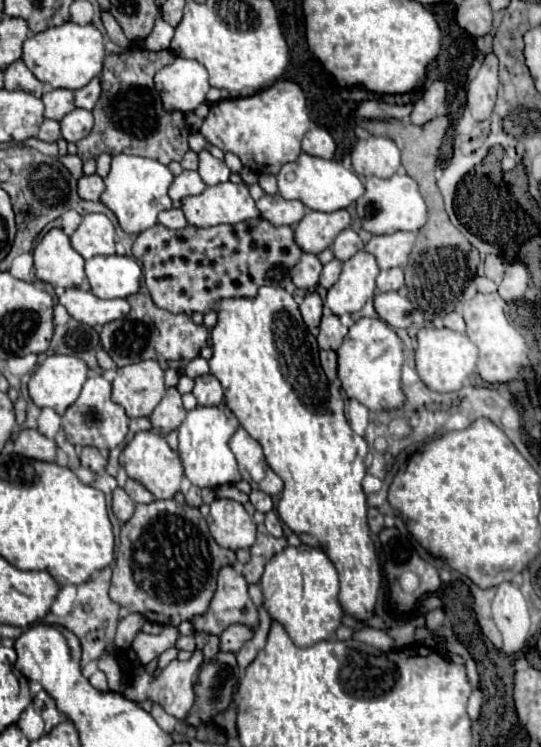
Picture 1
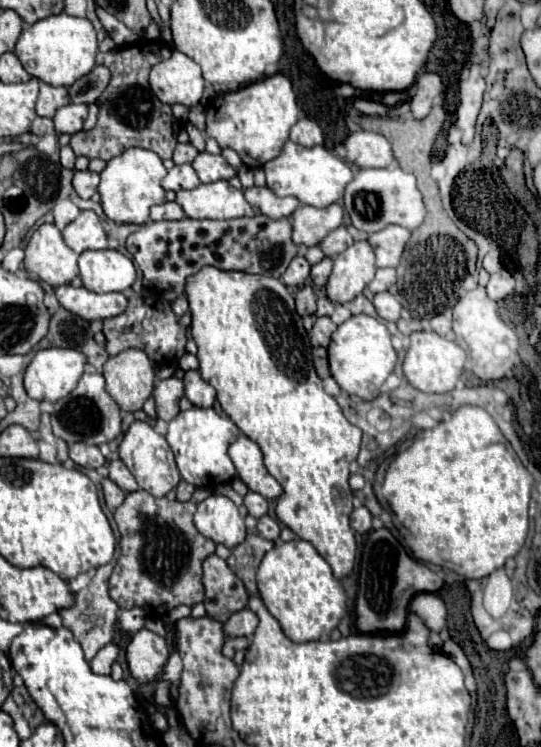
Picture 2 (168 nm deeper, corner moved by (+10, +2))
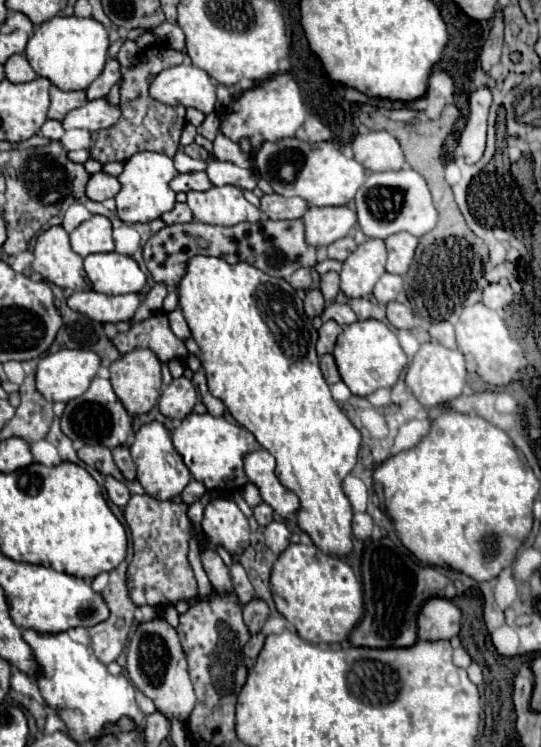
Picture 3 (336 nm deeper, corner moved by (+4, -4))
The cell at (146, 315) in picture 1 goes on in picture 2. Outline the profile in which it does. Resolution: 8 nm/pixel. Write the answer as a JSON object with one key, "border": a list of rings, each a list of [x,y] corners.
{"border":[[[151,296],[131,298],[123,314],[103,322],[103,332],[107,336],[105,350],[109,352],[109,356],[117,356],[121,350],[127,350],[127,348],[139,348],[157,366],[165,366],[165,364],[177,364],[179,358],[185,354],[187,330],[179,324],[179,318],[173,314],[167,302],[161,302]]]}

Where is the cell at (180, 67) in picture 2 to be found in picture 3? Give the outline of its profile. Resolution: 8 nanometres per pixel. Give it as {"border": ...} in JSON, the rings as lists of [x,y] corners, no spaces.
{"border":[[[179,64],[159,72],[149,92],[169,106],[191,106],[203,114],[211,114],[215,108],[215,84],[207,72],[193,64]]]}

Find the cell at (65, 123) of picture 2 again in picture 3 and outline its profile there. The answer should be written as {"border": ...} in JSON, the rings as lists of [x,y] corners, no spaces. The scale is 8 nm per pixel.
{"border":[[[99,98],[93,102],[87,102],[81,108],[71,110],[65,120],[63,120],[63,128],[71,130],[71,128],[85,128],[89,132],[101,130],[101,128],[109,128],[119,120],[121,112],[119,108],[113,108],[107,104],[107,98]]]}

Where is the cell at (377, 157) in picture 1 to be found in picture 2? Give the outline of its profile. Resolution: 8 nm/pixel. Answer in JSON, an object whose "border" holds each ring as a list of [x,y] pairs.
{"border":[[[359,130],[345,140],[347,160],[359,168],[387,168],[393,164],[391,144],[383,134]]]}

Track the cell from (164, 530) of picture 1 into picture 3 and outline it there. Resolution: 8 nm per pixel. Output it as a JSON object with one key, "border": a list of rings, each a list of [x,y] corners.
{"border":[[[147,494],[131,496],[125,508],[125,522],[131,530],[135,556],[127,568],[127,590],[135,606],[147,604],[155,610],[165,610],[167,606],[175,606],[179,600],[191,602],[197,598],[197,582],[187,560],[187,550],[191,538],[201,540],[201,550],[207,548],[207,542],[203,534],[195,532],[187,510],[189,506],[183,502],[161,502]]]}

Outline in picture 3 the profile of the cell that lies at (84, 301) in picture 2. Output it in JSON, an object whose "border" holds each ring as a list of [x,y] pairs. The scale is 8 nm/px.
{"border":[[[83,290],[83,292],[73,292],[67,298],[67,306],[75,312],[83,312],[95,322],[117,324],[117,322],[127,322],[133,318],[139,306],[139,296],[137,294],[107,296],[95,290]]]}

